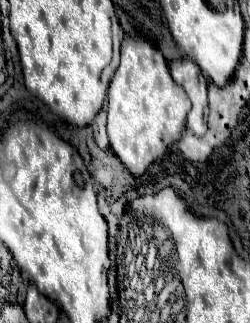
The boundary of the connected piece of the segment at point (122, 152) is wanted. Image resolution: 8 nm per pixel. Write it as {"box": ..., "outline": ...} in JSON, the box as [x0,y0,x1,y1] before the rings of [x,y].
{"box":[106,37,188,175],"outline":[[[124,37],[120,65],[108,87],[108,125],[106,127],[108,127],[110,149],[114,151],[114,155],[124,163],[124,167],[132,175],[144,175],[150,169],[150,165],[164,159],[164,153],[172,143],[180,141],[186,115],[188,115],[188,97],[184,95],[184,91],[180,91],[180,87],[176,87],[176,83],[172,83],[172,77],[168,75],[168,65],[162,53],[144,39]]]}

